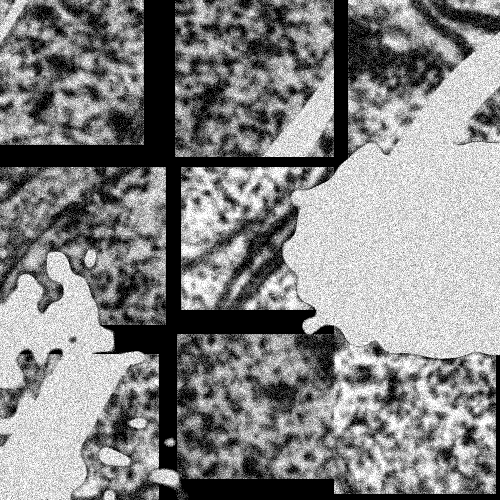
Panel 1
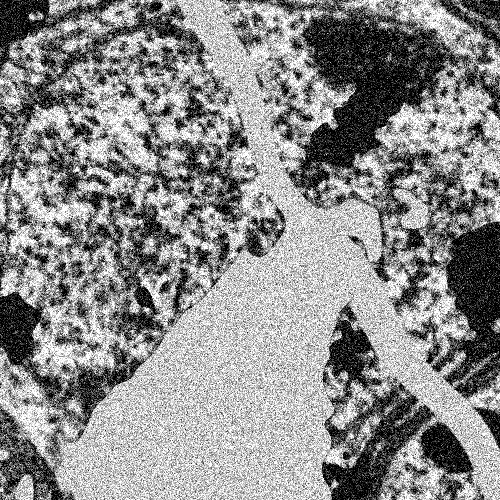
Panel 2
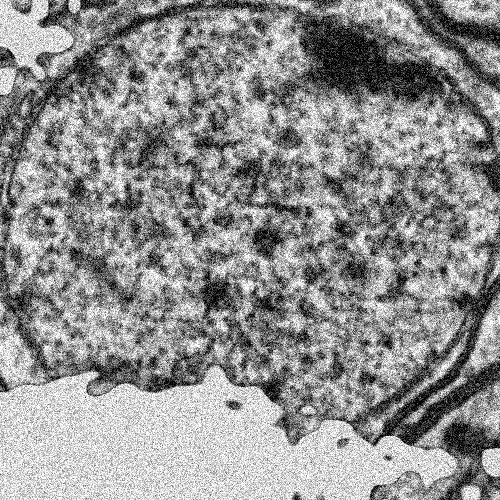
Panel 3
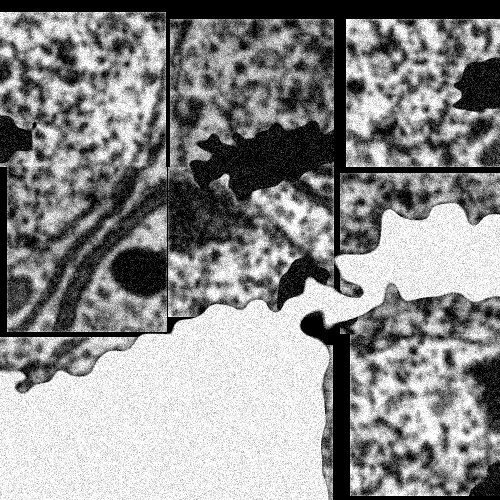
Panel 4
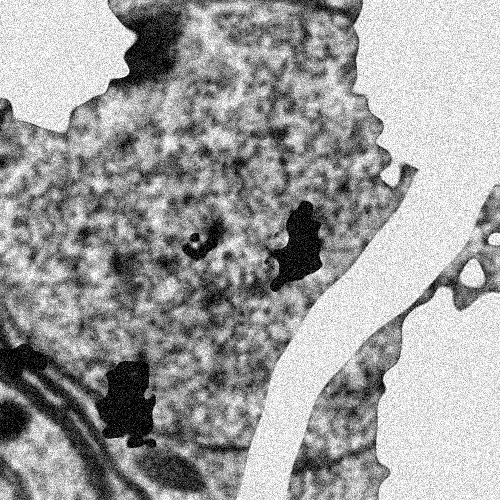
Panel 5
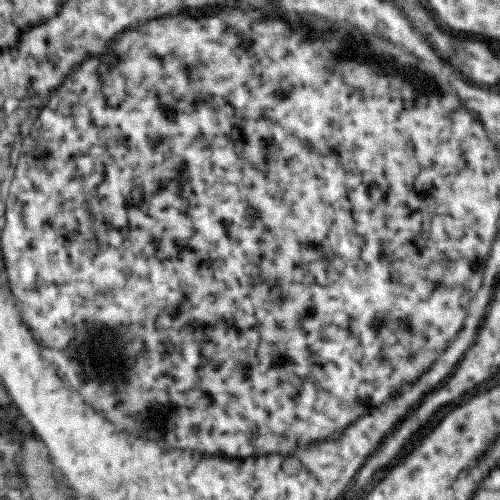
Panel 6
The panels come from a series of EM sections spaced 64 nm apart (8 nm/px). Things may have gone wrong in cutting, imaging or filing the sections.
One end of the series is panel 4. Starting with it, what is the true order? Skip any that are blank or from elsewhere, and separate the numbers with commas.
4, 2, 5, 3, 1, 6

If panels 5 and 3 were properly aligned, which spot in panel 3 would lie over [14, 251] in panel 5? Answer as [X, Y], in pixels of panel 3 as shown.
[461, 264]

